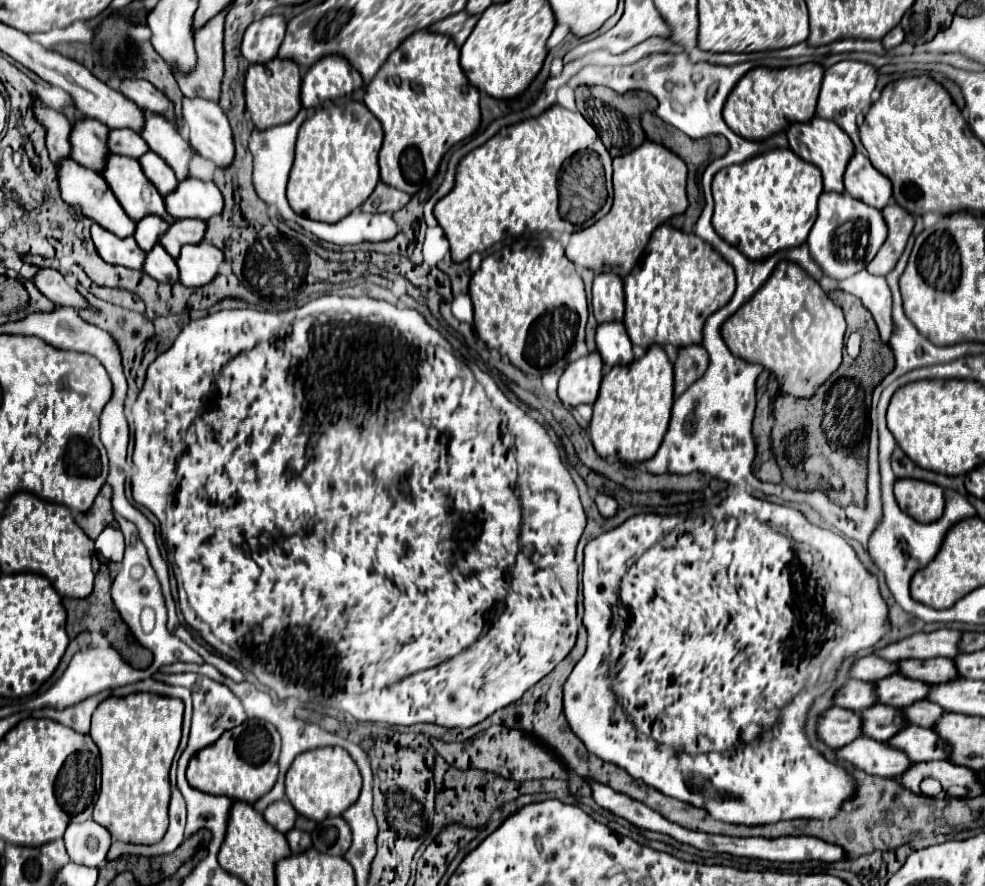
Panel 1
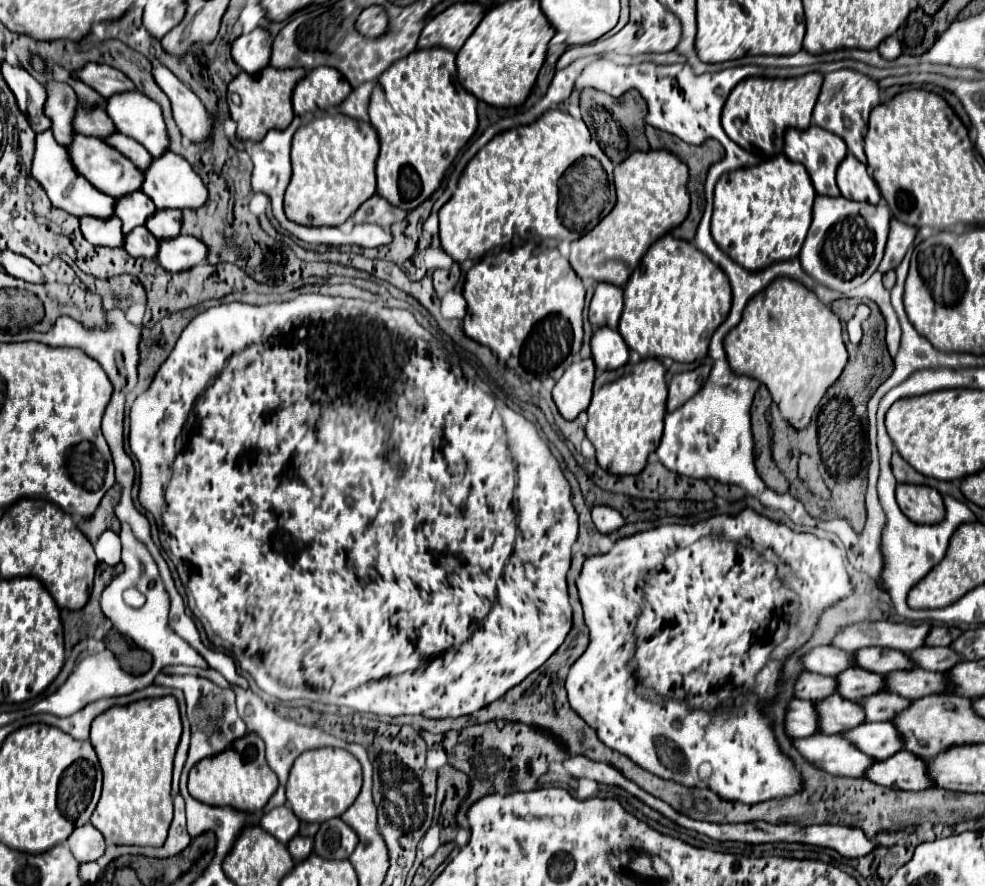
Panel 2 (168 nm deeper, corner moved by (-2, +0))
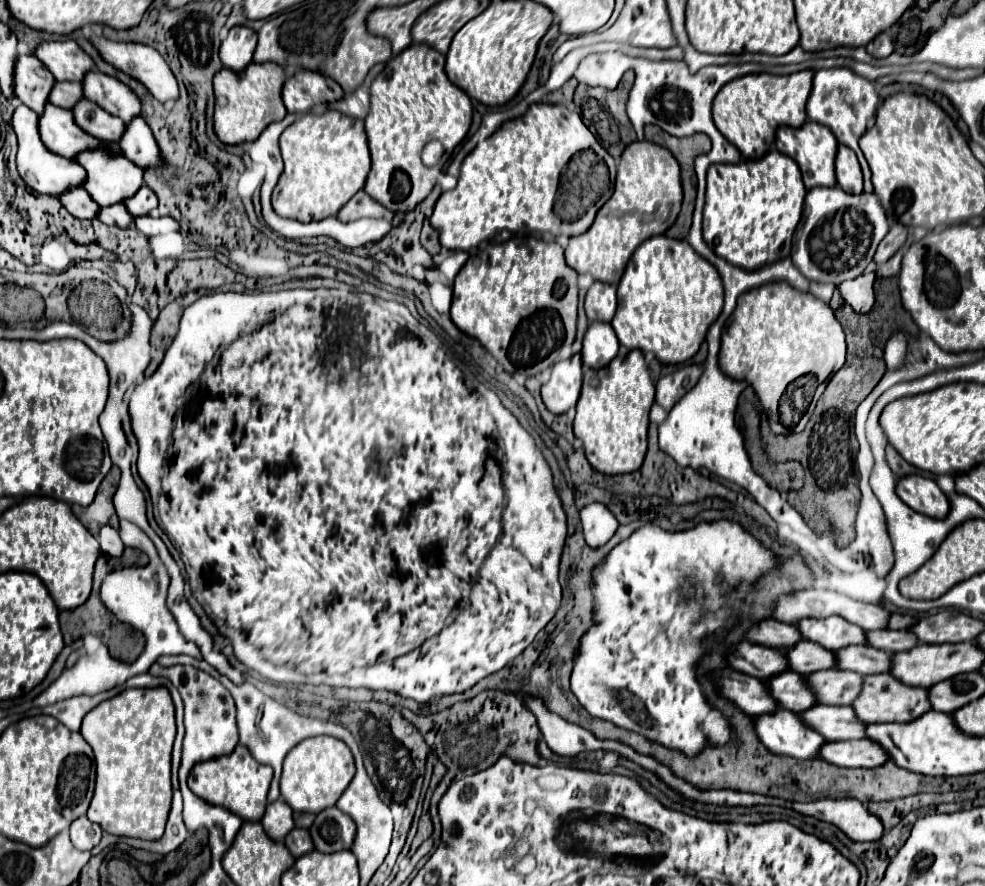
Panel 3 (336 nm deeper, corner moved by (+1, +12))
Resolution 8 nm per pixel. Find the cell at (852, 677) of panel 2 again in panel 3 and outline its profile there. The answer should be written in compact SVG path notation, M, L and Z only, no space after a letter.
M803 640L795 648L787 650L787 656L789 668L803 676L809 676L809 672L819 672L821 668L837 668L835 652L829 652L827 648L821 648L821 644L813 644L809 640Z

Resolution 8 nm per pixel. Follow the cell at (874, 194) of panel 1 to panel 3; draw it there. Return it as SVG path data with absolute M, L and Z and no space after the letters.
M839 146L837 158L835 158L835 170L837 170L837 184L849 192L849 194L861 194L863 192L863 174L859 160L855 152L847 146Z

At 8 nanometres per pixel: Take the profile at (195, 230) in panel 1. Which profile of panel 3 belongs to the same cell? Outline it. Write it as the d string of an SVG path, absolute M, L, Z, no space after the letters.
M141 186L133 198L125 200L125 206L133 216L147 216L151 210L155 210L159 206L159 200L151 188Z

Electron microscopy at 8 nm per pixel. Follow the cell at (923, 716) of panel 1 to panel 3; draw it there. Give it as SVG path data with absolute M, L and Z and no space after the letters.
M821 670L809 674L807 682L817 692L821 704L851 706L861 694L863 676L849 670Z

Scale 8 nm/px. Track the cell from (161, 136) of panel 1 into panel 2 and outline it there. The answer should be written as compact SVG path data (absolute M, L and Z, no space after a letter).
M120 92L114 94L106 100L104 104L106 114L110 116L110 120L114 122L114 128L130 138L134 138L136 142L140 142L152 156L156 156L156 152L164 152L168 150L168 134L166 134L166 126L164 126L164 118L162 118L162 110L160 106L150 100L146 94L142 92Z

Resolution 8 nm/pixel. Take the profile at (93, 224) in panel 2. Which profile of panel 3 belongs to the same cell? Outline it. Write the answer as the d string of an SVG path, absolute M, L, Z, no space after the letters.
M83 188L65 192L61 202L71 212L71 216L77 216L79 220L97 220L97 210L101 210L101 206L87 192L83 192Z

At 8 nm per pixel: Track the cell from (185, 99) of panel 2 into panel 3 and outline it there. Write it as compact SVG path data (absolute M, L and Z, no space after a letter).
M91 38L91 42L99 48L101 56L111 62L113 66L121 68L123 72L135 76L137 80L141 80L147 90L161 102L161 104L171 104L171 102L177 102L179 100L179 86L177 86L177 78L173 74L173 70L169 68L169 64L165 62L165 58L151 46L145 46L145 44L137 44L137 42L113 42L113 40L107 40L107 38Z

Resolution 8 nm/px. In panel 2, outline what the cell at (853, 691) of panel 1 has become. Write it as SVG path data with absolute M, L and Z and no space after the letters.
M802 672L794 686L794 696L800 700L820 700L830 694L836 694L834 678L820 676L814 672Z

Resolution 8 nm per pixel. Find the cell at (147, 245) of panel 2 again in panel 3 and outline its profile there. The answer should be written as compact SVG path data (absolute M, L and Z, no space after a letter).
M115 204L109 208L101 208L99 220L107 226L119 226L119 228L129 228L133 224L133 214L125 208L125 204Z

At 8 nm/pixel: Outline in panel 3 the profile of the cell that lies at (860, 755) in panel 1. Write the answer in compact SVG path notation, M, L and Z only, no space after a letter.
M777 710L775 714L765 714L755 720L755 732L759 740L777 754L793 756L797 760L817 760L817 752L821 752L821 744L825 744L825 736L803 724L803 720L789 712Z

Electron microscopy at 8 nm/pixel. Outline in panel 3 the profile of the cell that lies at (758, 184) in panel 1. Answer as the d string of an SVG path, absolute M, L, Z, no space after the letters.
M771 150L761 160L741 160L739 164L713 164L707 172L707 200L703 210L703 238L711 250L715 250L729 264L745 270L761 268L773 260L787 258L793 244L795 228L801 220L803 200L807 188L801 184L801 170L795 160L781 156L781 152Z

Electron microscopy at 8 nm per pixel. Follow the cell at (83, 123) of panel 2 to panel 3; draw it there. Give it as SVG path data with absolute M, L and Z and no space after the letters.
M55 82L51 96L49 96L51 104L73 110L73 104L77 104L77 100L83 100L79 82Z

